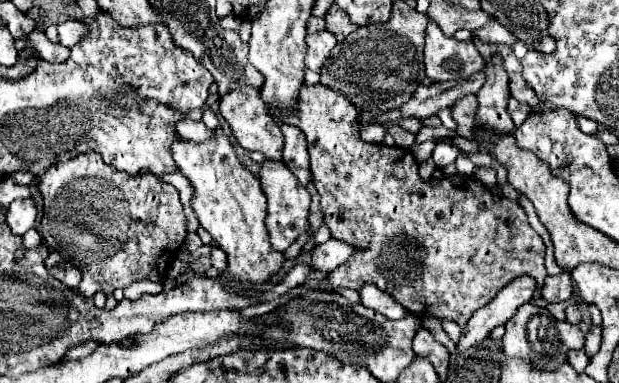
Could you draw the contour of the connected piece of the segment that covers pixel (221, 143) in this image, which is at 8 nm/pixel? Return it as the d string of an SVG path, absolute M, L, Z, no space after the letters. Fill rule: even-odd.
M218 128L212 142L174 142L172 156L176 166L180 166L180 172L194 186L196 194L192 208L200 224L210 232L210 236L228 256L228 272L242 282L240 288L246 288L246 284L266 282L274 272L280 270L284 254L276 252L270 244L266 228L266 196L260 188L260 182L240 164L224 132Z

